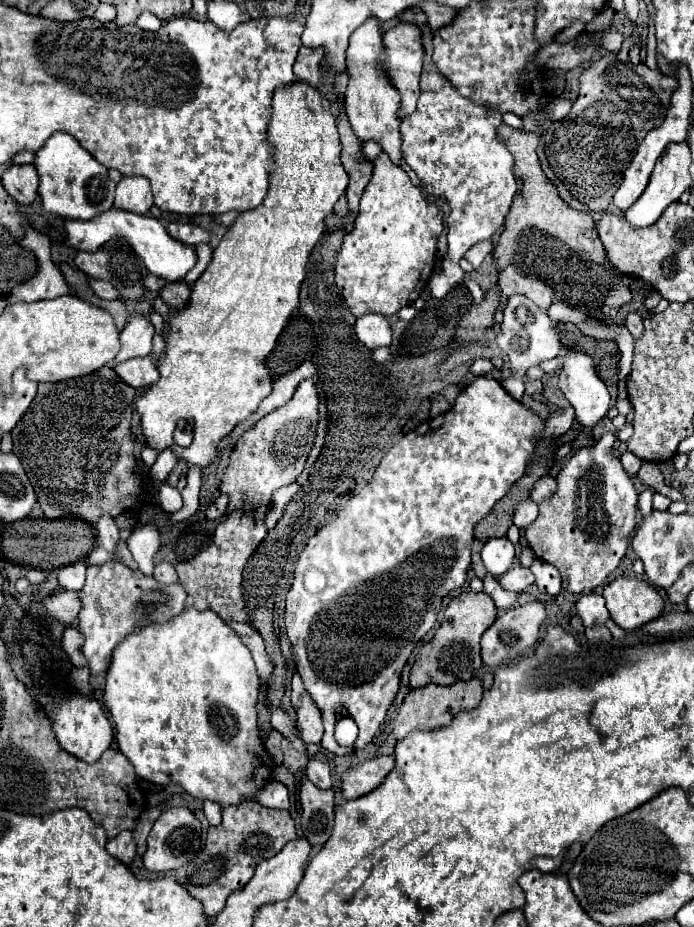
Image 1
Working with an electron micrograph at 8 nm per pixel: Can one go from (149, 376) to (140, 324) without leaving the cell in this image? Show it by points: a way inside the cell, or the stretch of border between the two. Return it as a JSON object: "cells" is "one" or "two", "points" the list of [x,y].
{"cells":"two","points":[[113,363],[125,362],[126,360],[131,360],[132,358],[145,358],[152,355]]}

